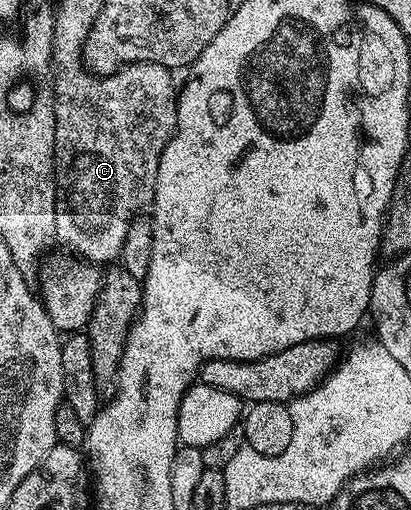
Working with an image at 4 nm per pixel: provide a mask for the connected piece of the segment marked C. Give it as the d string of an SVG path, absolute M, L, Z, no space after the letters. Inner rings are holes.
M63 29L53 33L51 46L51 74L55 89L55 237L72 256L85 259L92 265L111 265L122 256L125 245L125 233L129 233L129 225L140 213L146 212L155 202L155 186L157 185L157 165L161 165L161 153L167 142L175 133L175 105L177 102L177 83L172 68L156 63L130 63L111 75L92 75L83 66L82 58L67 59L67 35Z

